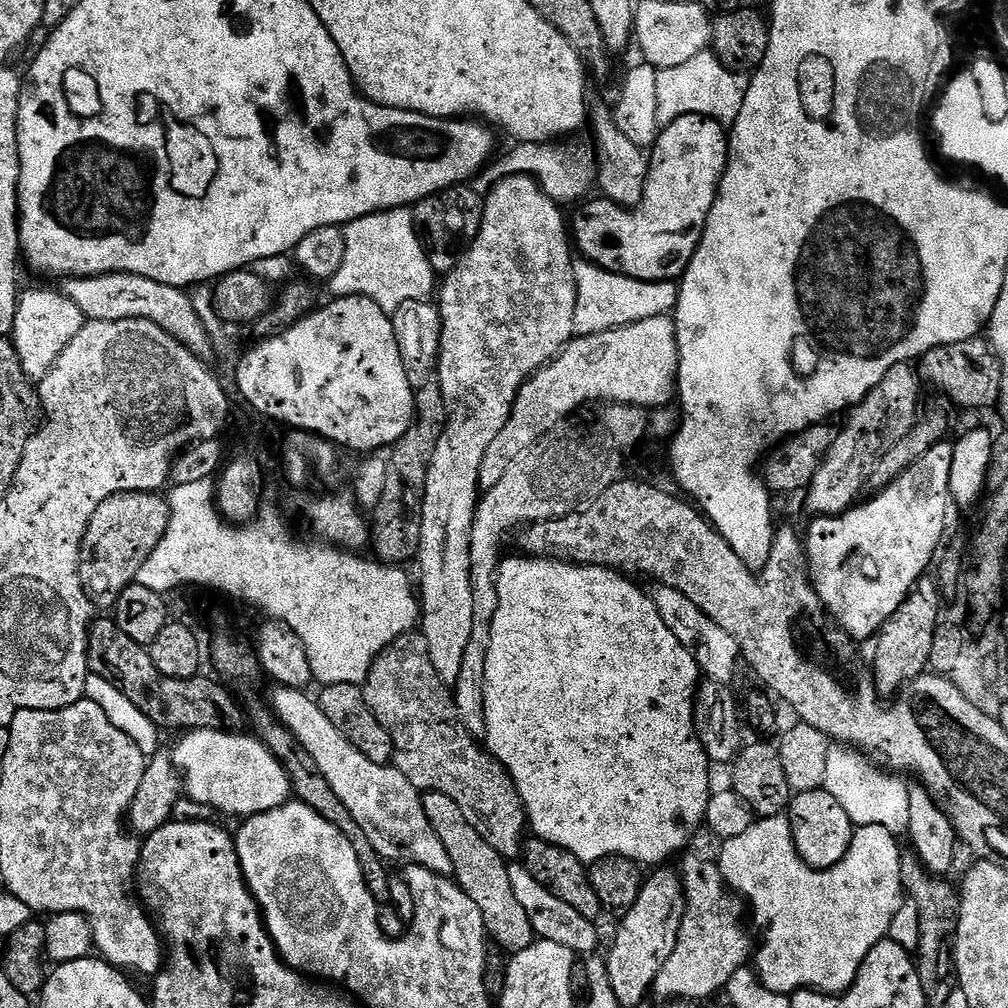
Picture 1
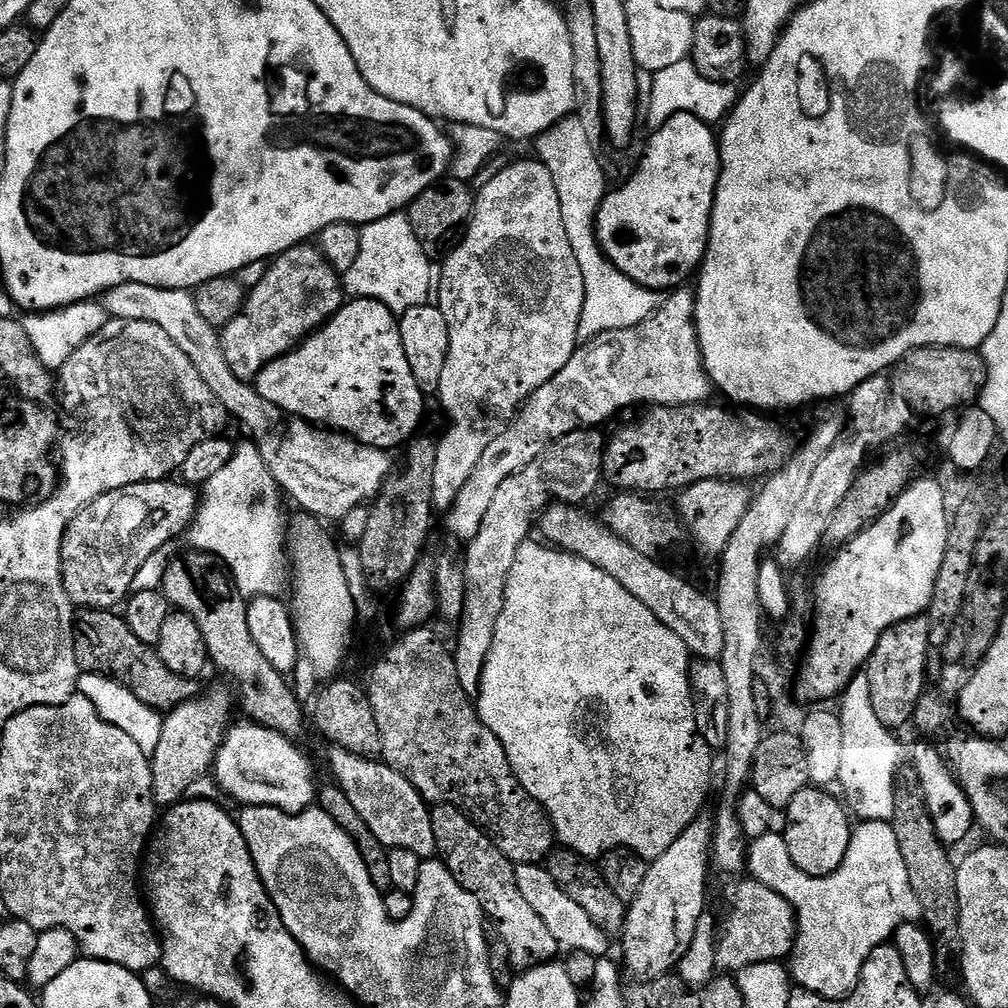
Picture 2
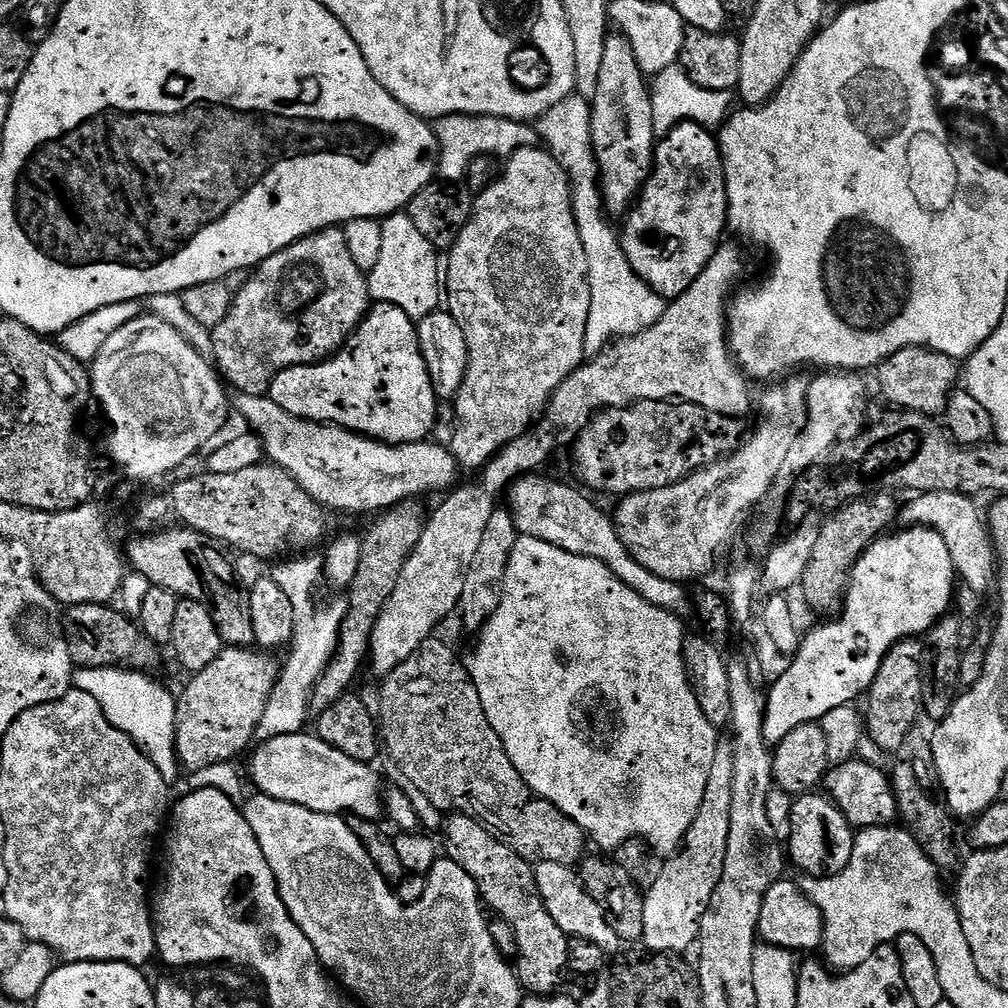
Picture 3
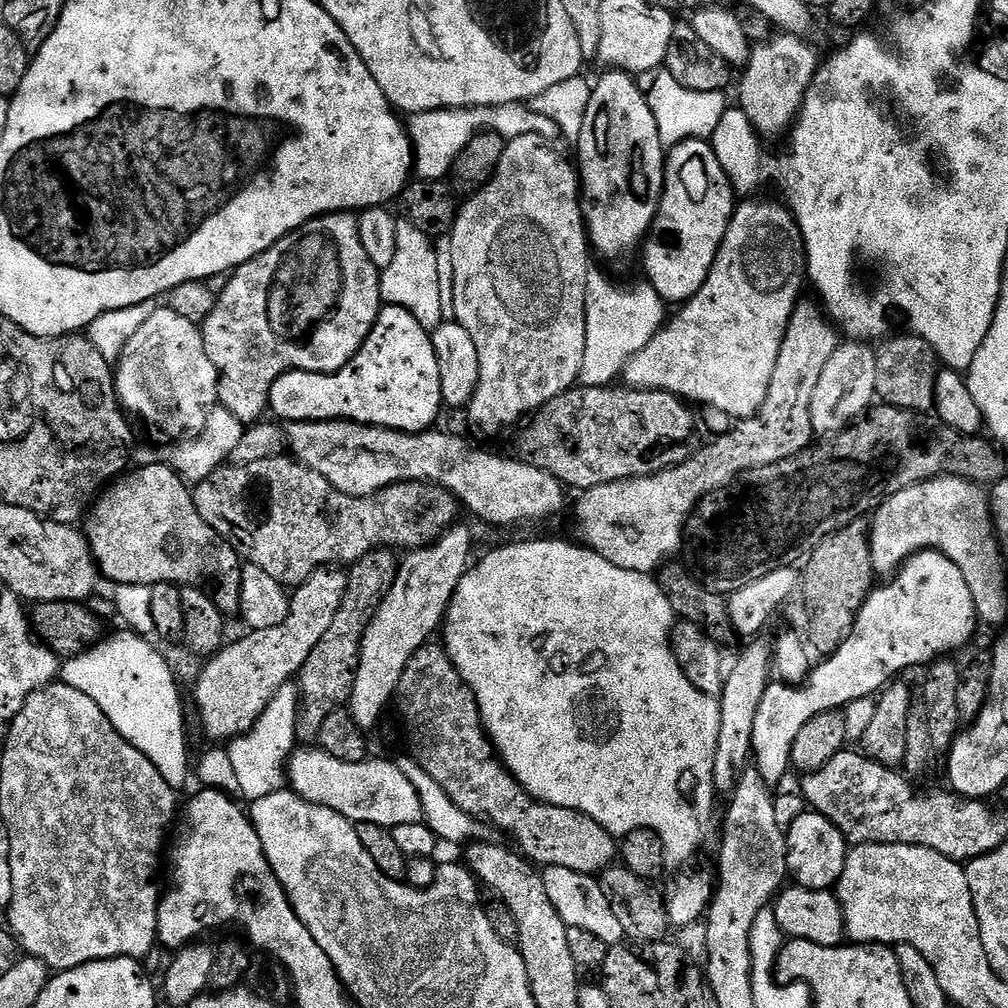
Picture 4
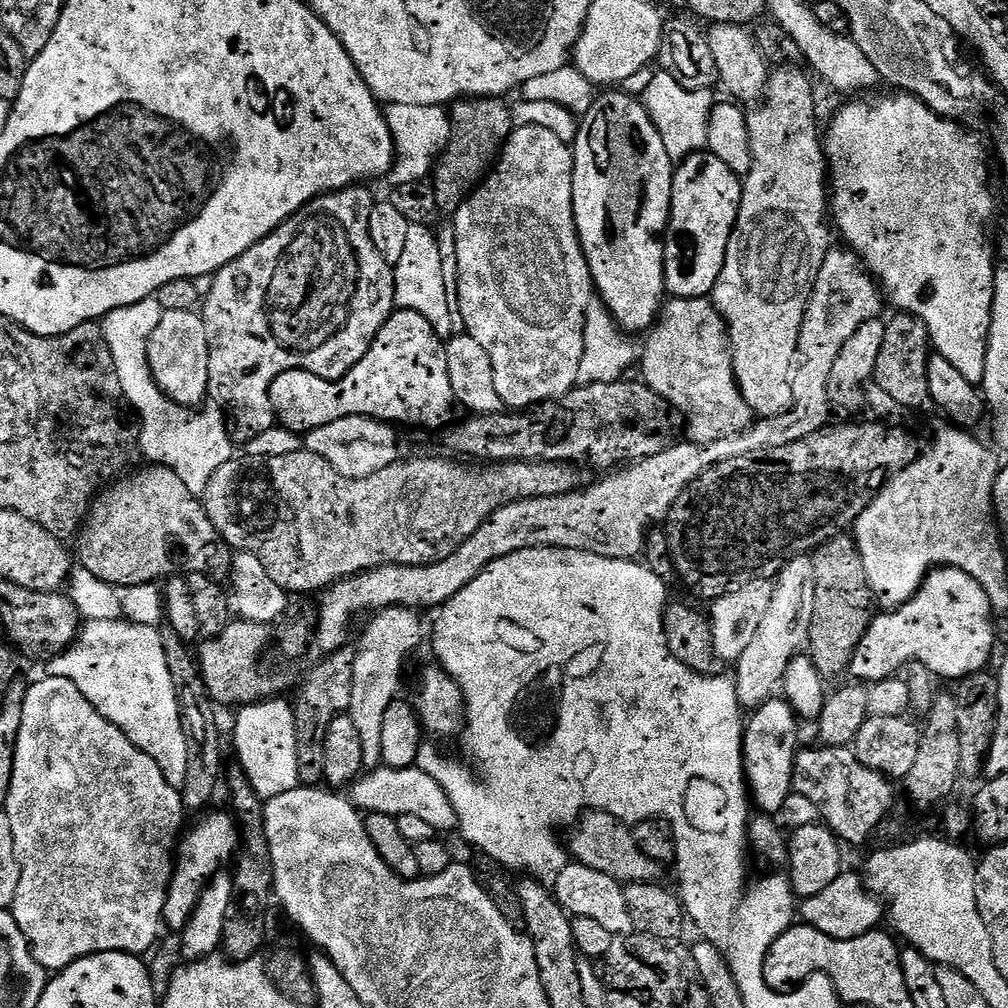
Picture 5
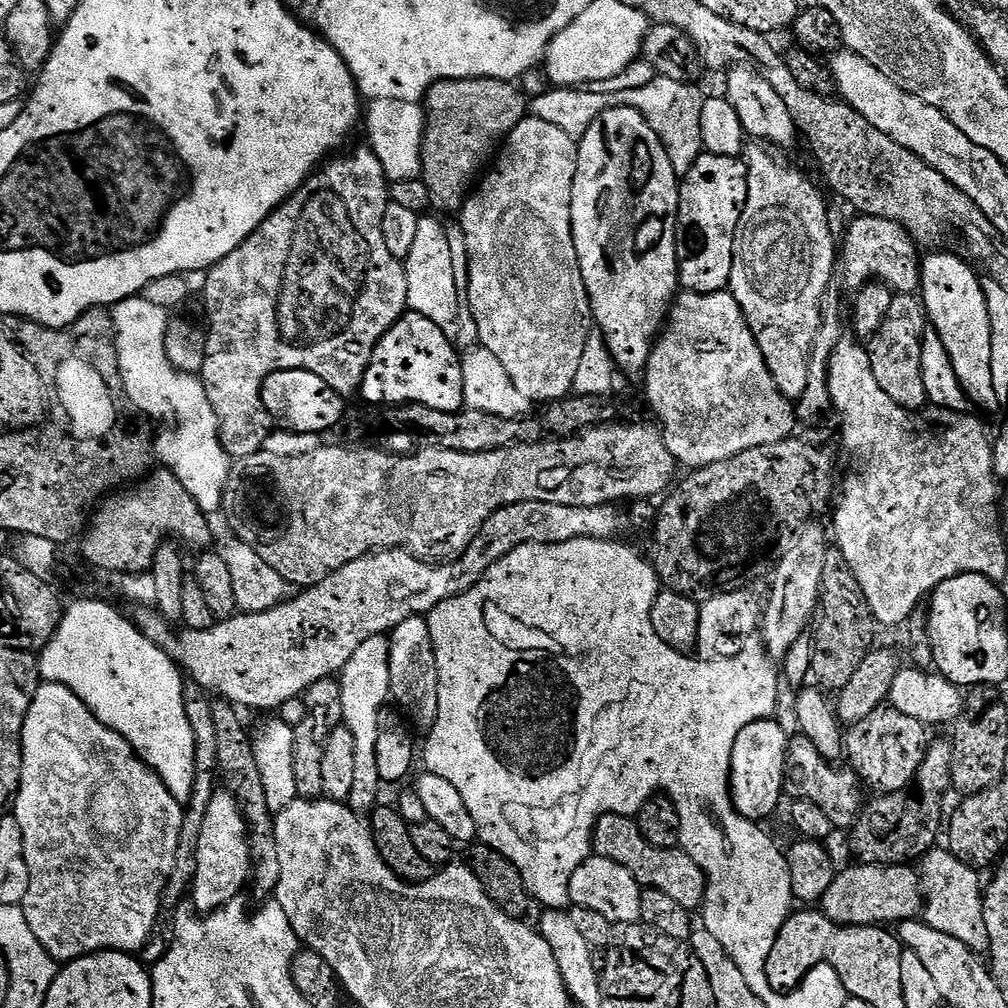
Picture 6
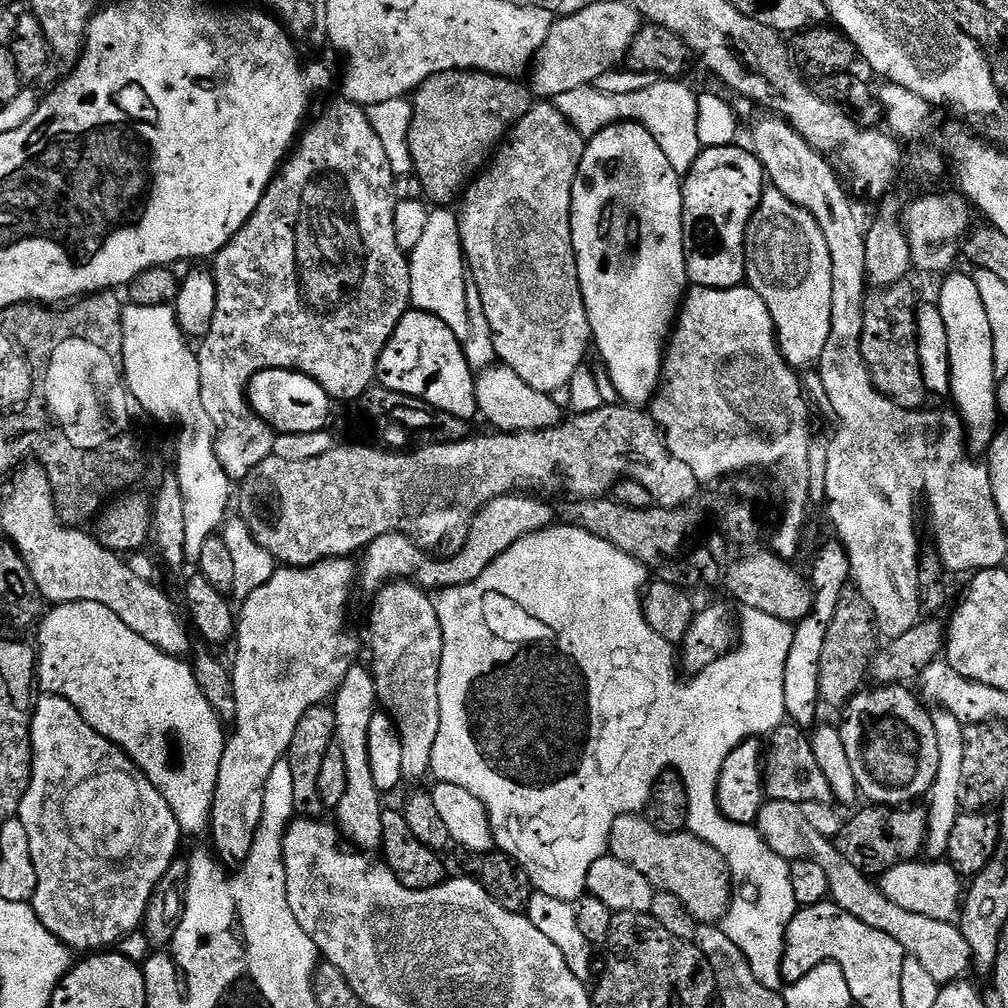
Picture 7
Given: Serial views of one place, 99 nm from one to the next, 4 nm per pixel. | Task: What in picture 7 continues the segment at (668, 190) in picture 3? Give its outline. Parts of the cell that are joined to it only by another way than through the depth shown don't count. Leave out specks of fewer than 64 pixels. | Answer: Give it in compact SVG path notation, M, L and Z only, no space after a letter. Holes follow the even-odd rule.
M747 147L705 148L694 166L683 177L684 190L684 253L689 281L697 288L738 288L746 280L746 245L752 215L760 207L766 177L756 153Z

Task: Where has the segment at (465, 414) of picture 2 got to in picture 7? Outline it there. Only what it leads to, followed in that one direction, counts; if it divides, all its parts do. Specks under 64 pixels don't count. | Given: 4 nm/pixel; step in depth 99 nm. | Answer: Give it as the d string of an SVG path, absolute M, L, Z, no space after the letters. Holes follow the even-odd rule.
M533 103L532 109L516 121L506 139L495 149L487 167L469 183L462 196L464 205L458 208L460 237L466 264L470 269L470 280L471 283L478 286L478 294L482 294L482 310L486 310L486 322L490 322L497 361L503 367L514 370L514 374L518 374L518 378L522 378L522 382L526 382L531 388L549 394L556 394L559 388L560 391L567 389L576 371L585 363L584 355L587 354L588 348L590 352L592 344L592 331L586 314L586 302L582 298L582 286L578 282L578 266L572 241L572 191L580 163L584 157L585 147L585 137L581 136L580 131L556 109L555 103Z

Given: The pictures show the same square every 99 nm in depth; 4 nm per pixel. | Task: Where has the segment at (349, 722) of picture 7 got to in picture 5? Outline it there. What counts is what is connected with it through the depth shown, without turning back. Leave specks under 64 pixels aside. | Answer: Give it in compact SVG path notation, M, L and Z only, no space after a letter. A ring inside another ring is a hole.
M384 608L367 621L360 645L354 651L354 690L350 694L347 715L351 716L358 735L362 737L362 758L365 769L381 767L382 721L386 706L401 695L400 679L404 676L404 663L408 655L420 644L420 620L410 608Z

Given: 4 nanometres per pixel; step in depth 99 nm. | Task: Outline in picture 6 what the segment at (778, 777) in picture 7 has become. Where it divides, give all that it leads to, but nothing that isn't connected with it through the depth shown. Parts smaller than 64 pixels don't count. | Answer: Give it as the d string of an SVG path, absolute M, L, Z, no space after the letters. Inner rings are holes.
M796 734L789 739L784 771L785 793L792 800L814 802L814 806L819 806L825 812L826 818L830 818L833 829L851 829L859 819L866 803L866 796L860 793L860 788L862 789L860 777L851 770L843 772L833 761L822 758L810 738Z

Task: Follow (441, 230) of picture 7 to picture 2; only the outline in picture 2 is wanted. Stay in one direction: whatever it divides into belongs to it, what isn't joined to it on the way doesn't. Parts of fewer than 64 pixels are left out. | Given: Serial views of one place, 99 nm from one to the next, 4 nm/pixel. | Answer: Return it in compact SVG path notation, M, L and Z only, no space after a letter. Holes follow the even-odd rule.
M397 214L387 216L381 220L375 220L372 224L363 225L360 228L360 249L354 266L350 266L348 272L343 273L342 287L349 297L361 300L377 300L388 307L391 312L402 314L414 306L422 306L429 303L434 292L434 268L433 261L424 253L418 238L414 234L414 226L410 226L407 215Z

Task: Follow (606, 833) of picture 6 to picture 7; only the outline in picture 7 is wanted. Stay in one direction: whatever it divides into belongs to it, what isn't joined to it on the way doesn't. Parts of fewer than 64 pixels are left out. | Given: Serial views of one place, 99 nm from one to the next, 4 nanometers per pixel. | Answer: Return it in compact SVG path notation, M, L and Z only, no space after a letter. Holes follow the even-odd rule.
M631 812L619 816L608 839L608 851L614 858L634 866L653 888L674 894L694 914L697 925L719 925L732 904L732 875L726 858L691 831L663 832L651 824L647 815Z

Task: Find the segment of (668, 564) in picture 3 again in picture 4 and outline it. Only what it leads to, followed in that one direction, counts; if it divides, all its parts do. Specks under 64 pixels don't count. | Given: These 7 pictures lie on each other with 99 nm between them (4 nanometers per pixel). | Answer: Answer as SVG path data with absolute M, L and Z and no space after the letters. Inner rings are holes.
M807 302L796 305L788 323L788 332L784 336L778 362L774 366L774 378L770 378L768 397L764 399L764 404L755 416L739 421L732 431L717 435L713 439L716 440L713 444L705 443L690 459L673 468L653 476L639 476L594 486L581 495L584 497L576 504L576 528L580 531L579 539L587 547L602 558L606 558L606 562L614 562L614 566L622 566L622 570L655 573L681 551L684 542L684 525L706 494L715 492L717 488L731 485L742 472L749 472L752 468L761 468L796 456L802 449L813 443L814 433L808 407L814 398L814 386L818 386L818 377L822 375L822 369L826 367L830 354L834 354L834 350L842 342L841 333L831 323L824 324L825 317L817 305L816 308Z

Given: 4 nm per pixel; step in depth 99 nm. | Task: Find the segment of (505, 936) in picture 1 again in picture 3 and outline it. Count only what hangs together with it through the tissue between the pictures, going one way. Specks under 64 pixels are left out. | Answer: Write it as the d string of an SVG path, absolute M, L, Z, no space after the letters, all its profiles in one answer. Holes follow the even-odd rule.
M452 814L447 817L443 821L442 824L442 833L444 832L444 844L442 840L442 848L446 851L447 859L453 860L454 862L458 862L458 866L462 870L466 870L466 874L470 874L470 878L474 883L476 883L476 888L480 892L480 899L483 901L485 905L489 909L492 908L497 917L499 919L505 920L506 922L510 922L510 930L514 930L514 938L518 938L518 956L514 961L514 967L516 969L516 976L520 980L521 989L525 993L531 994L533 996L551 996L553 993L557 991L556 988L560 983L563 982L564 976L566 977L566 973L568 972L568 942L569 937L562 929L558 926L558 922L554 922L554 918L550 918L550 914L546 910L546 906L542 902L540 895L536 890L536 874L533 868L533 865L529 864L528 861L523 860L518 854L514 854L514 850L510 850L510 846L506 846L504 841L500 839L498 836L493 836L491 832L488 831L487 828L483 828L480 823L478 823L472 816L461 816L459 814Z

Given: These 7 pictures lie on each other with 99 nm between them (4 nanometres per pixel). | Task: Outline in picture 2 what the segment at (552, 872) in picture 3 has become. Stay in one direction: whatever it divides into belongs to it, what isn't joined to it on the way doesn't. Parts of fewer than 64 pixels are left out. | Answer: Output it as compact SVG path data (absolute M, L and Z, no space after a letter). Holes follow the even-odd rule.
M517 864L515 869L518 890L522 890L522 898L526 898L526 902L530 902L530 907L542 917L542 922L546 922L550 934L558 938L561 949L568 952L585 952L597 958L609 955L609 933L594 926L594 922L590 922L590 914L586 914L586 910L582 910L582 906L578 906L578 902L574 902L574 898L570 898L570 894L566 894L562 886L558 886L558 882L554 882L547 867L538 864Z

